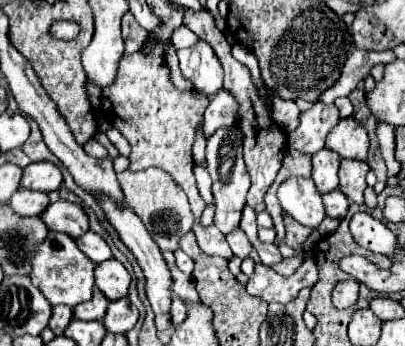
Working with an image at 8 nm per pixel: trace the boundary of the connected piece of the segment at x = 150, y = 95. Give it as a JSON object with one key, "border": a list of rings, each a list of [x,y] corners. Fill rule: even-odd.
{"border":[[[131,54],[129,58],[121,58],[119,62],[119,74],[117,74],[117,80],[113,86],[109,86],[109,90],[103,90],[103,112],[105,112],[105,118],[127,138],[127,142],[131,144],[131,154],[129,154],[129,170],[133,172],[139,172],[139,170],[145,170],[149,166],[159,166],[163,168],[165,172],[169,172],[173,176],[173,180],[183,188],[183,192],[189,196],[189,204],[191,204],[191,210],[195,214],[195,236],[197,236],[197,242],[199,242],[199,248],[209,254],[209,256],[223,256],[225,260],[231,260],[233,258],[233,252],[225,240],[225,234],[221,234],[219,228],[209,228],[209,230],[201,230],[201,224],[199,224],[199,218],[201,218],[201,212],[205,208],[205,202],[201,200],[199,196],[199,190],[197,190],[197,182],[195,182],[195,174],[193,174],[193,156],[191,156],[191,146],[193,146],[193,140],[195,140],[195,134],[197,134],[197,128],[203,126],[203,112],[207,108],[207,98],[195,90],[177,90],[177,86],[171,82],[169,78],[169,66],[163,64],[163,58],[161,56],[155,56],[155,54]]]}

